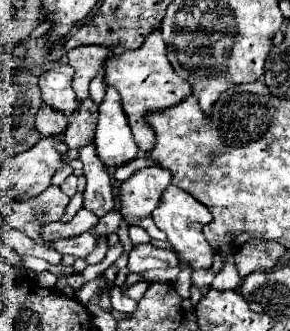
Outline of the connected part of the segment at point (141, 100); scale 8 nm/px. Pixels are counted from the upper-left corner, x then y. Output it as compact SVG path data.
M160 31L150 33L150 37L144 41L144 45L140 49L126 51L122 55L112 55L104 67L104 83L114 87L120 93L122 109L128 117L134 141L140 151L150 151L154 145L154 131L144 121L144 117L148 113L156 113L156 111L174 107L178 101L182 103L182 99L190 97L190 93L192 93L190 83L184 81L182 77L178 77L176 71L172 69L168 57L166 57L166 43L162 41Z

